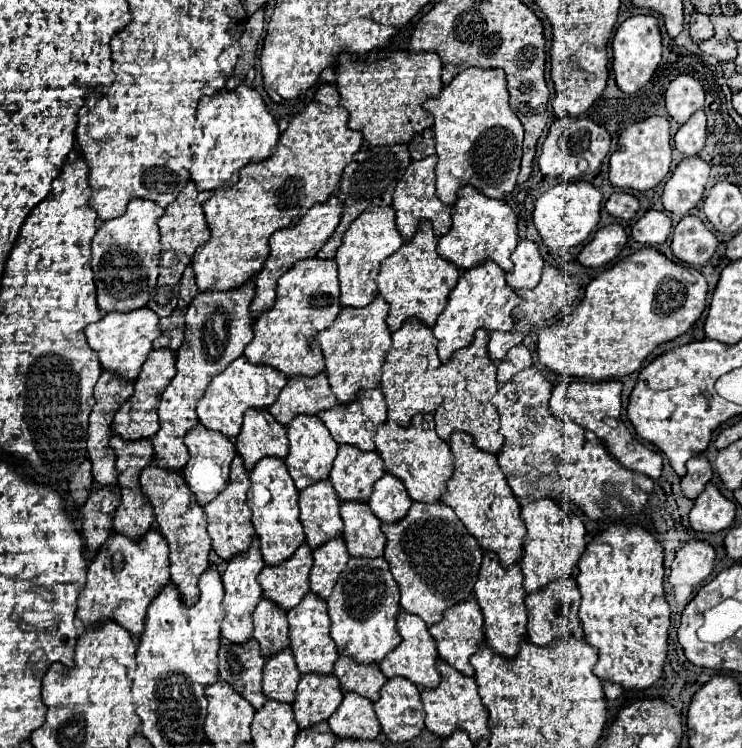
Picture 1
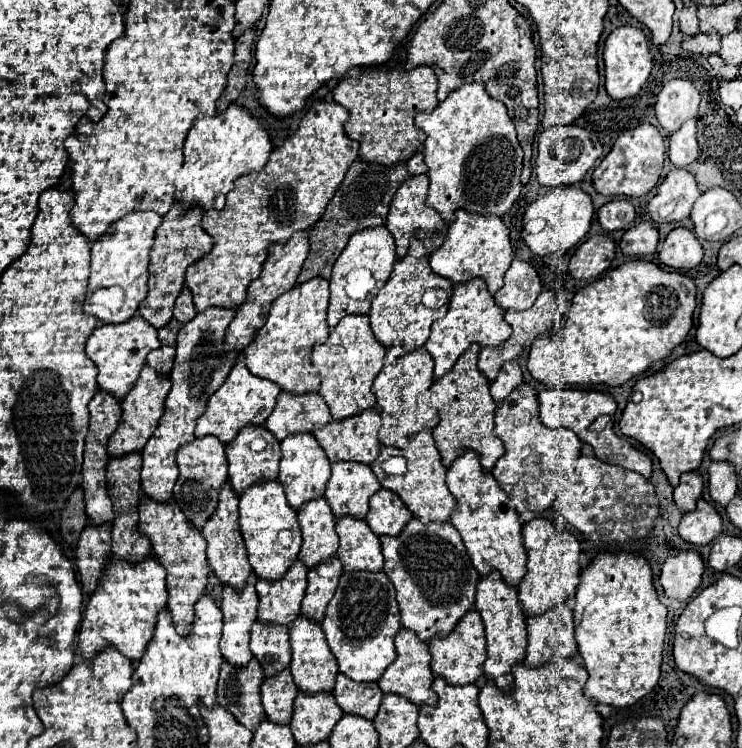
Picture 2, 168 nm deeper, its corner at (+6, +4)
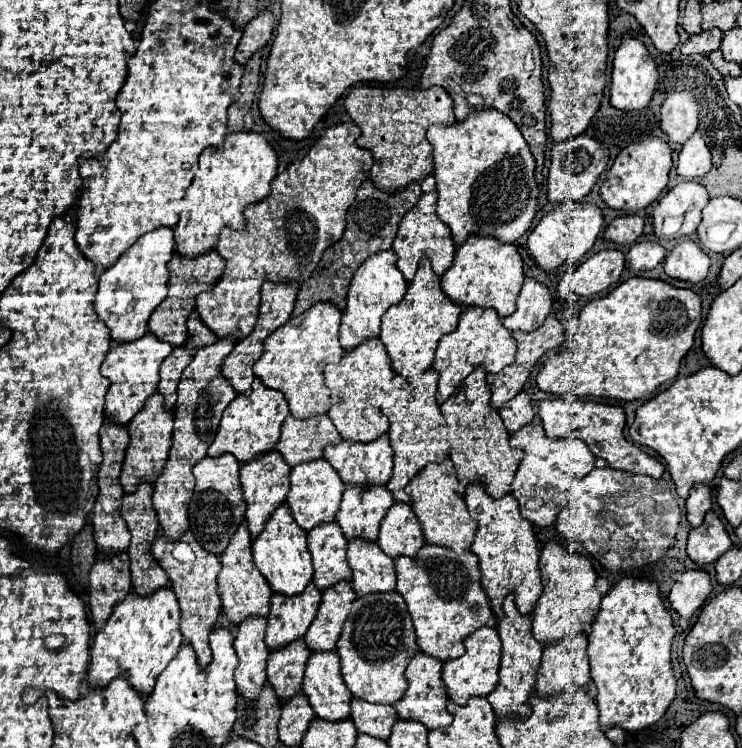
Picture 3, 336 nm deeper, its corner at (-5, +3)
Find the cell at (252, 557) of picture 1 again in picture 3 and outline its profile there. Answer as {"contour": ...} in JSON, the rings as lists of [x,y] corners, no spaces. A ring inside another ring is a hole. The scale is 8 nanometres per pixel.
{"contour":[[[249,616],[239,624],[235,636],[235,652],[239,656],[239,666],[235,670],[237,690],[243,692],[245,698],[257,698],[265,676],[265,664],[269,656],[269,648],[265,644],[265,626],[267,618]]]}

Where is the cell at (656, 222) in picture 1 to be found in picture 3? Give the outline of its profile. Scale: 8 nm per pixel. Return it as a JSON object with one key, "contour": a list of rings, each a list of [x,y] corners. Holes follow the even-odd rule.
{"contour":[[[643,240],[643,242],[635,242],[629,248],[629,252],[625,254],[625,266],[631,272],[653,270],[663,258],[665,258],[665,248],[659,242]]]}

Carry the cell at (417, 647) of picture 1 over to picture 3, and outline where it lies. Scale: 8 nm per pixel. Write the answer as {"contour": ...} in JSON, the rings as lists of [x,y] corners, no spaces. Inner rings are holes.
{"contour":[[[421,650],[413,656],[411,664],[405,670],[407,690],[401,696],[401,700],[393,704],[399,718],[415,718],[415,720],[423,722],[429,730],[451,724],[453,716],[445,708],[447,692],[445,692],[445,686],[443,686],[443,680],[441,680],[441,668],[443,668],[443,662],[439,658],[435,658],[435,656],[429,656],[429,654],[421,652]]]}

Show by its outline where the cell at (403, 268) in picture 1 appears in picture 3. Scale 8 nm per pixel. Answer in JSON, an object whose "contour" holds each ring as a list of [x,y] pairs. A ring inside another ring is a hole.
{"contour":[[[421,258],[417,274],[407,286],[407,294],[399,304],[391,306],[381,320],[379,338],[385,344],[389,358],[393,360],[393,370],[407,376],[409,382],[415,382],[417,376],[421,376],[427,368],[431,368],[439,338],[455,330],[461,312],[463,306],[447,298],[447,294],[441,288],[441,280],[433,272],[429,260]]]}

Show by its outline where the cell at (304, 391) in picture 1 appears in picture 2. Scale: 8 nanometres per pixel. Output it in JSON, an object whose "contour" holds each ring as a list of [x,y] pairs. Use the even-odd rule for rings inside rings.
{"contour":[[[280,393],[276,409],[266,419],[264,427],[274,433],[278,441],[294,433],[312,433],[312,429],[324,427],[330,423],[328,405],[318,393],[290,395]]]}

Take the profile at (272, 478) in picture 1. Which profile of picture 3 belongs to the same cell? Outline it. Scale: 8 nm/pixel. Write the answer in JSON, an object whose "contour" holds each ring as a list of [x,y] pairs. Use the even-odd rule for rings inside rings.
{"contour":[[[283,502],[265,522],[263,532],[253,540],[253,562],[267,578],[271,588],[279,594],[299,594],[313,578],[311,552],[307,548],[307,532],[295,524],[289,506]]]}

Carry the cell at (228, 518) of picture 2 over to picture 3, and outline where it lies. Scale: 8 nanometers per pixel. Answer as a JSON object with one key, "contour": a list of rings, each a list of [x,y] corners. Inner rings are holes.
{"contour":[[[243,520],[233,534],[229,546],[221,554],[221,572],[217,576],[219,580],[219,596],[223,602],[223,610],[227,618],[235,624],[245,620],[247,616],[267,616],[269,614],[269,598],[271,598],[271,586],[263,578],[263,574],[257,570],[251,558],[251,534],[247,528],[247,522]]]}

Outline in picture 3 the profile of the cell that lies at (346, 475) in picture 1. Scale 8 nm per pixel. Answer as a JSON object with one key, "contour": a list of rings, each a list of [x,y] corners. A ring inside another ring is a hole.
{"contour":[[[347,486],[335,520],[345,538],[377,540],[379,524],[393,502],[387,486]]]}

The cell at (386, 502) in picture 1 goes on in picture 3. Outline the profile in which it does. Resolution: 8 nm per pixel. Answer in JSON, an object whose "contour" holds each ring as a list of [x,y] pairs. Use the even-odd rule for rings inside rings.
{"contour":[[[395,502],[389,508],[387,516],[381,522],[377,544],[391,558],[397,558],[399,554],[415,558],[415,554],[423,546],[423,532],[409,504]]]}

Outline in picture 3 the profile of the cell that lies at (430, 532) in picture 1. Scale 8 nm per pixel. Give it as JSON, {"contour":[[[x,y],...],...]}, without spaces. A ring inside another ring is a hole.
{"contour":[[[425,542],[415,558],[397,556],[395,570],[397,592],[407,602],[419,648],[443,662],[461,656],[465,652],[463,640],[481,626],[489,624],[493,614],[489,596],[481,586],[477,554],[471,550],[455,552],[453,548]]]}

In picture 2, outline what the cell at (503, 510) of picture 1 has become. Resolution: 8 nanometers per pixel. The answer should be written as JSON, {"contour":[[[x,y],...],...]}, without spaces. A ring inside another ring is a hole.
{"contour":[[[464,451],[452,463],[446,483],[458,501],[458,511],[454,511],[450,523],[462,535],[474,569],[480,573],[480,577],[496,569],[508,585],[518,587],[526,573],[526,551],[522,547],[522,523],[518,521],[518,513],[512,509],[508,495],[500,489],[490,473],[482,471],[478,455],[472,451]]]}

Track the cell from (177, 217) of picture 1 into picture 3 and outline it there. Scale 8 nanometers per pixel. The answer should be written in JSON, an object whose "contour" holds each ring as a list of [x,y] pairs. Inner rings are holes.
{"contour":[[[209,250],[205,254],[199,254],[195,258],[183,256],[179,252],[173,252],[173,258],[169,260],[167,268],[169,268],[169,294],[167,298],[155,308],[155,312],[149,318],[149,330],[163,342],[169,342],[171,346],[179,346],[187,340],[187,318],[191,314],[191,310],[195,308],[195,298],[197,294],[201,294],[203,290],[207,290],[207,286],[213,286],[219,276],[223,274],[223,266],[225,260],[221,258],[221,254],[217,254],[217,250]]]}

